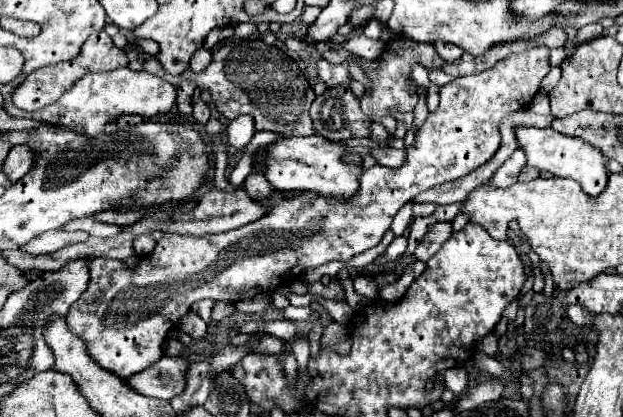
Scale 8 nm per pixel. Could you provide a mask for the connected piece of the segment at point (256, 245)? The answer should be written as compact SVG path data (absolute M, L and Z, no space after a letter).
M537 47L533 51L509 55L497 61L491 69L477 75L453 79L449 85L441 87L441 101L437 111L429 113L425 123L417 129L415 143L407 147L405 165L397 169L373 165L371 169L363 171L359 179L359 189L351 199L325 199L313 191L303 191L299 197L287 197L285 191L273 189L271 197L257 201L267 215L263 215L255 223L247 223L233 231L209 233L201 237L167 231L157 241L155 249L149 255L141 257L137 265L133 265L133 269L117 259L95 259L91 263L91 271L97 271L97 275L91 275L91 289L87 289L71 307L67 315L69 331L83 339L89 355L93 355L93 361L97 361L99 367L105 367L105 371L113 371L121 379L129 379L131 375L151 367L163 357L163 341L167 333L173 329L175 323L181 321L193 301L213 299L235 305L237 301L251 299L259 293L273 293L275 289L281 289L299 279L307 269L335 259L347 261L353 255L375 247L383 239L397 211L407 201L431 187L471 173L495 155L501 143L501 119L511 111L527 107L527 103L539 91L539 85L549 69L549 49Z

